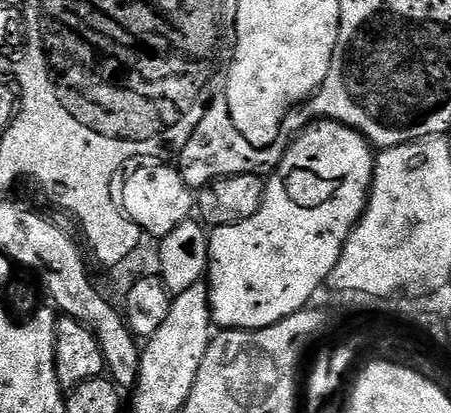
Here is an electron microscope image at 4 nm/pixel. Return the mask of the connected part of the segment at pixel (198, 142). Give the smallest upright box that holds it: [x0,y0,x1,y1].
[177,92,284,188]

